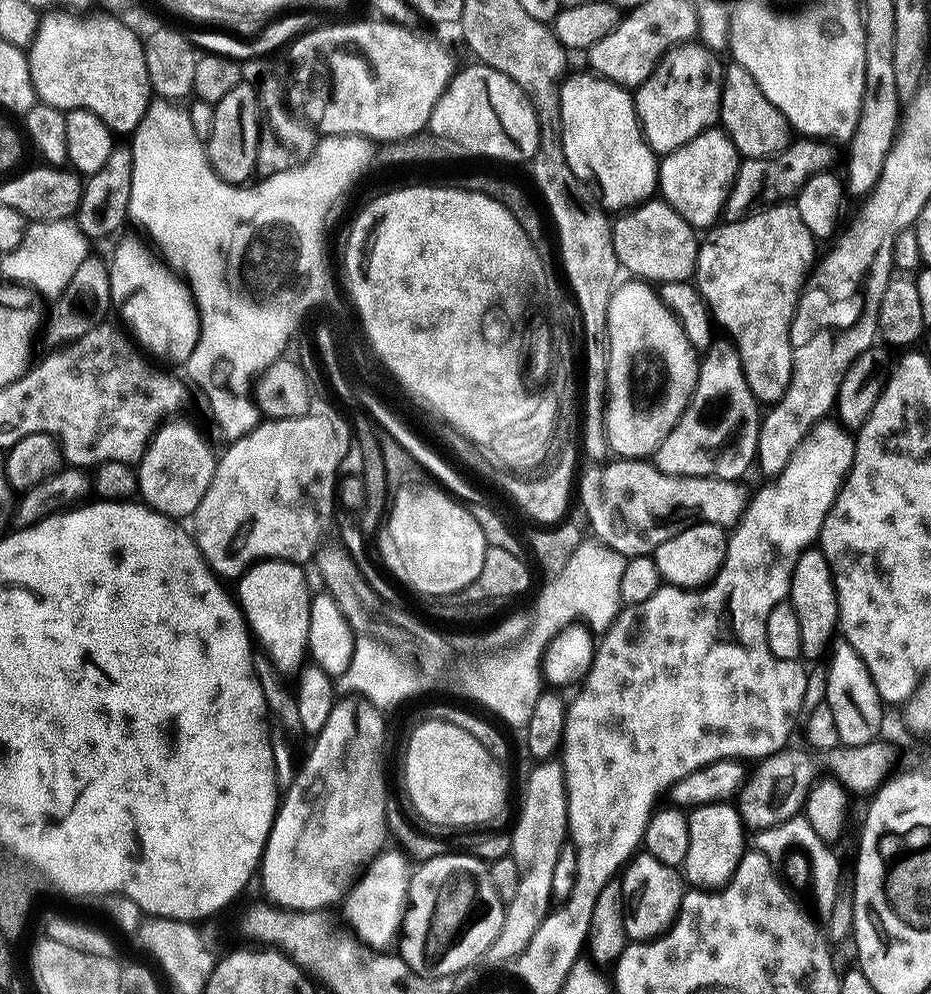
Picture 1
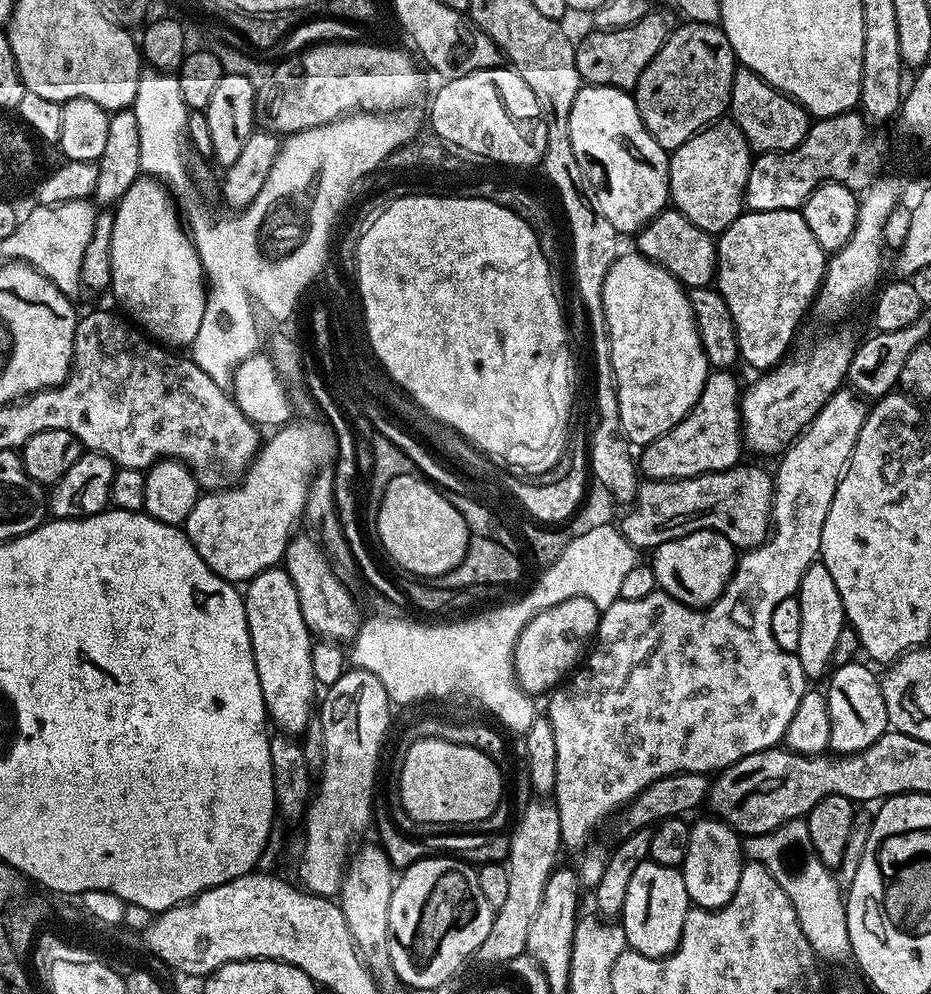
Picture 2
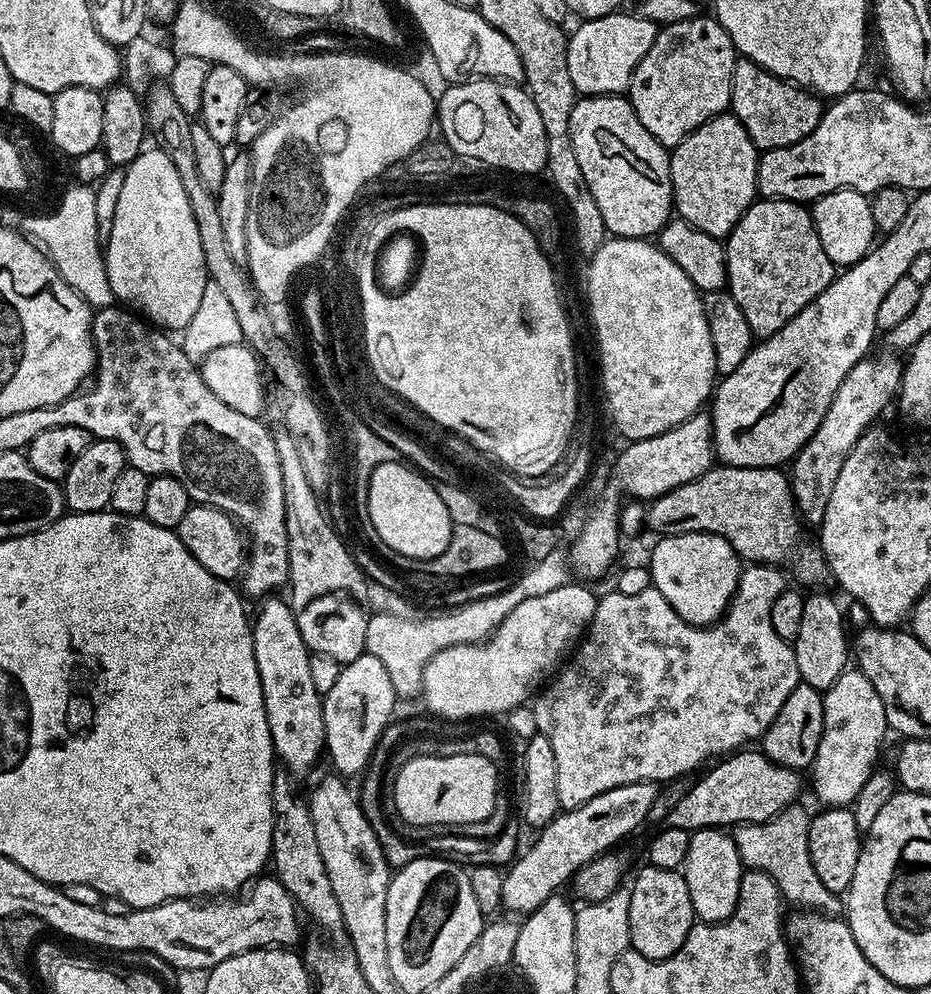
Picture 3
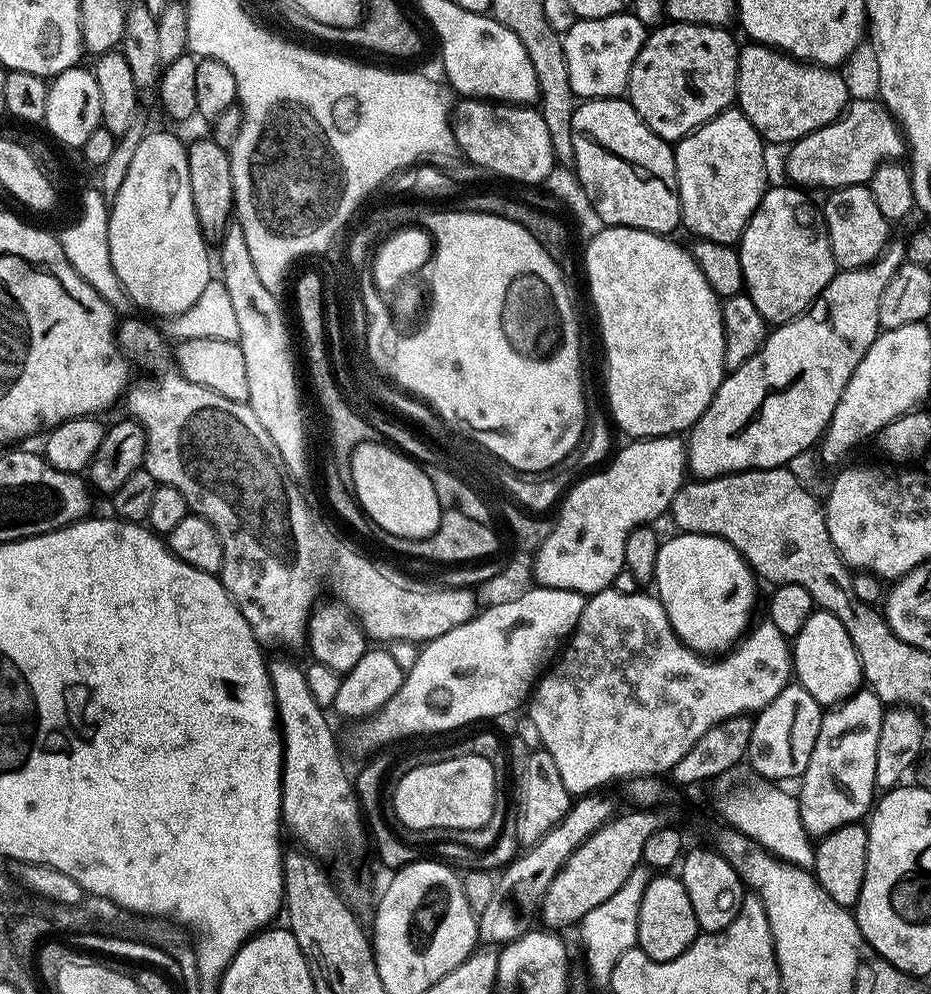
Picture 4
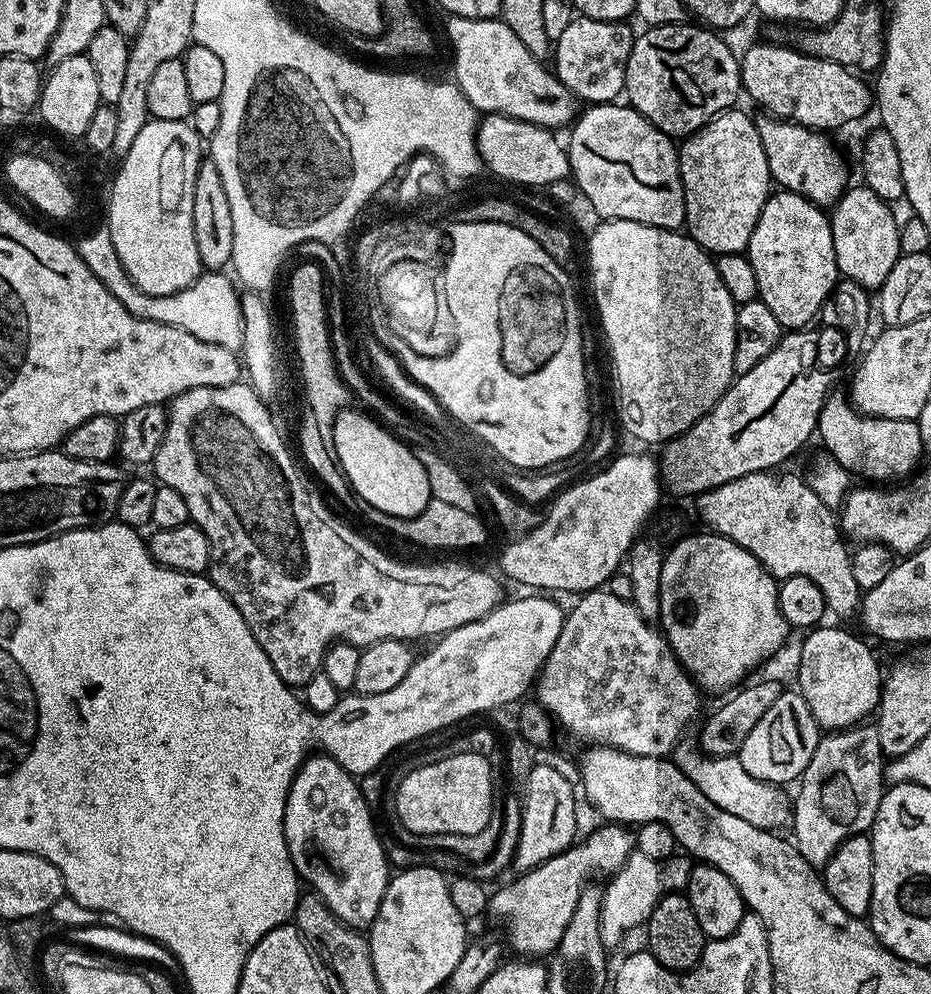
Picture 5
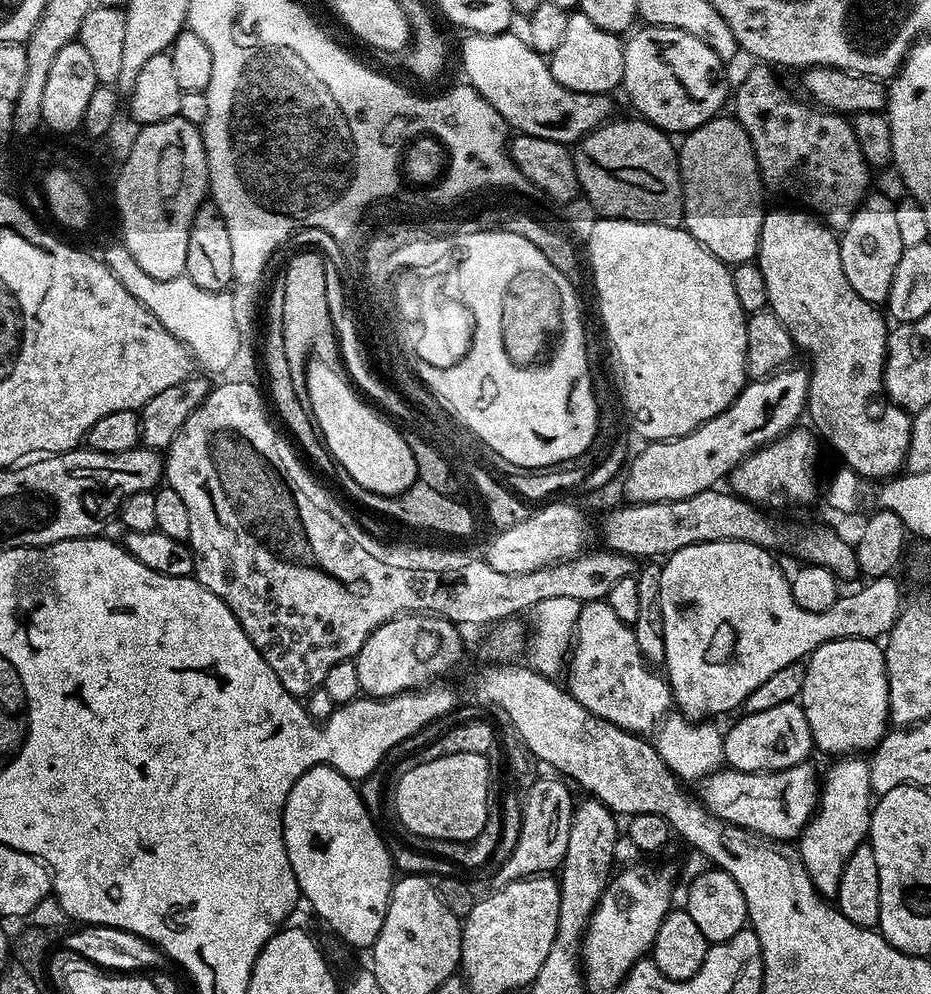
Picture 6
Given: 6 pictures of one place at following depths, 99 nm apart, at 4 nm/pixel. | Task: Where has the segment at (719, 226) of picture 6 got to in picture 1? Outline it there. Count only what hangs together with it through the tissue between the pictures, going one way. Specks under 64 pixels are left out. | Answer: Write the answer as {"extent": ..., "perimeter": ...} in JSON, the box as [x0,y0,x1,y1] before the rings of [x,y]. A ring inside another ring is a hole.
{"extent":[659,127,741,229],"perimeter":[[[710,127],[659,161],[659,195],[693,228],[711,229],[721,219],[741,163],[734,142],[719,127]]]}

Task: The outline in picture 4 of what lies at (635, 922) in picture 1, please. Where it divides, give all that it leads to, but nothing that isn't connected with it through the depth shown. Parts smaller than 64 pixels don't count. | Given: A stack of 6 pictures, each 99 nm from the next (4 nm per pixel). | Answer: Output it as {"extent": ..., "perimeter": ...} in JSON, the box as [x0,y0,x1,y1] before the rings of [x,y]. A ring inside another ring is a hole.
{"extent":[636,874,700,962],"perimeter":[[[656,874],[649,879],[638,909],[636,943],[651,960],[670,962],[690,947],[700,932],[698,918],[694,918],[694,906],[690,906],[690,894],[676,874]]]}

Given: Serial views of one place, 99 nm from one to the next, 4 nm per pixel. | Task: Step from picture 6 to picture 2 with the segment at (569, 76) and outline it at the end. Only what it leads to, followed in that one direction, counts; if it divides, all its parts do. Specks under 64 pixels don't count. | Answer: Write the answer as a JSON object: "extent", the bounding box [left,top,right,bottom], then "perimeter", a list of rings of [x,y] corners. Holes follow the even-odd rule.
{"extent":[576,10,673,89],"perimeter":[[[653,10],[647,12],[637,24],[631,24],[622,30],[589,31],[589,36],[576,44],[576,65],[581,81],[585,85],[601,84],[611,88],[635,89],[638,78],[646,70],[648,63],[656,57],[662,45],[667,42],[673,27],[673,21],[668,21],[666,13]]]}

